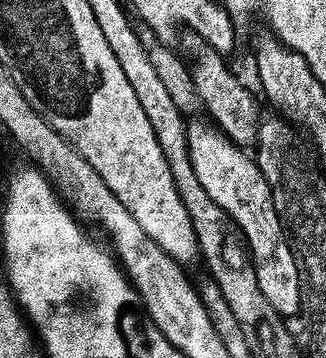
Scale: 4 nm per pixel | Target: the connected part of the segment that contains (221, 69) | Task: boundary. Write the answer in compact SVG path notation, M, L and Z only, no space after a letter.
M190 32L187 35L182 46L192 57L198 58L192 62L192 73L205 111L214 110L210 118L218 114L213 121L222 120L218 128L222 133L230 130L227 136L234 134L233 141L238 146L245 150L255 147L258 143L259 128L264 121L259 100L254 98L253 92L248 87L242 86L241 80L230 71L230 66L226 63L229 61L223 55L216 53L199 34Z

